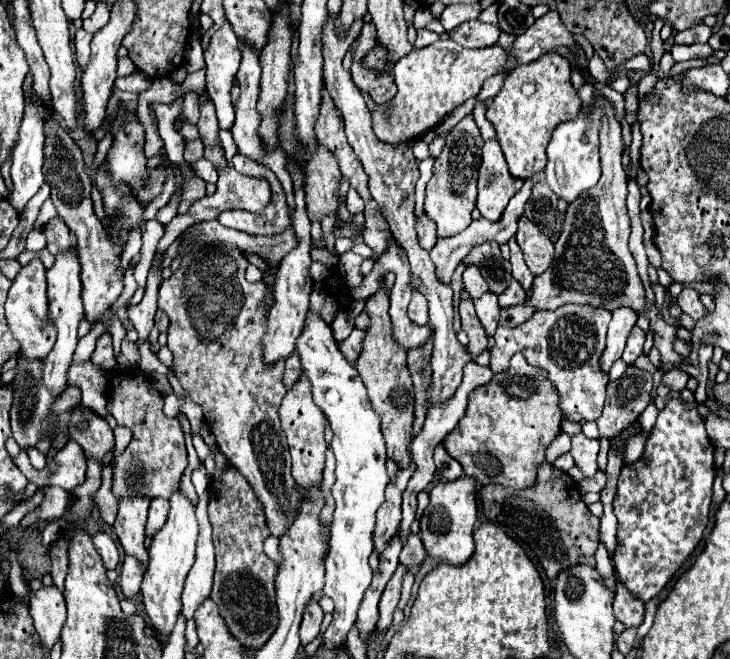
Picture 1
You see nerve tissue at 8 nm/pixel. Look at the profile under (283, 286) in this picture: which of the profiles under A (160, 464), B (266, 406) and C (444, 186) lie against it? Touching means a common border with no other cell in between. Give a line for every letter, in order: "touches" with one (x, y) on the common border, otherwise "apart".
A: apart
B: touches (261, 346)
C: apart

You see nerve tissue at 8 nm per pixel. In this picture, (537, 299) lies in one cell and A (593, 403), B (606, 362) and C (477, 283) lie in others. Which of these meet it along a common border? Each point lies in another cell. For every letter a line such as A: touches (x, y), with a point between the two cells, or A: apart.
A: touches (576, 304)
B: touches (626, 307)
C: apart

